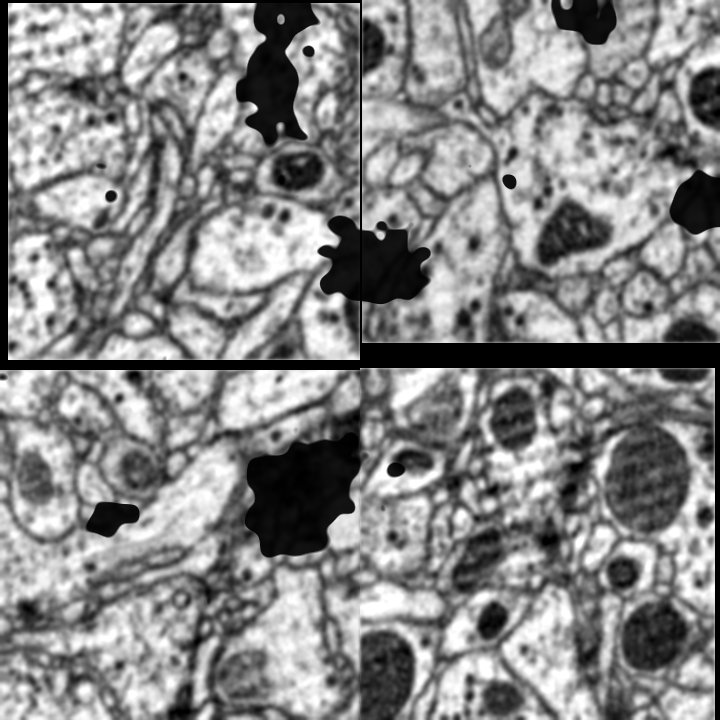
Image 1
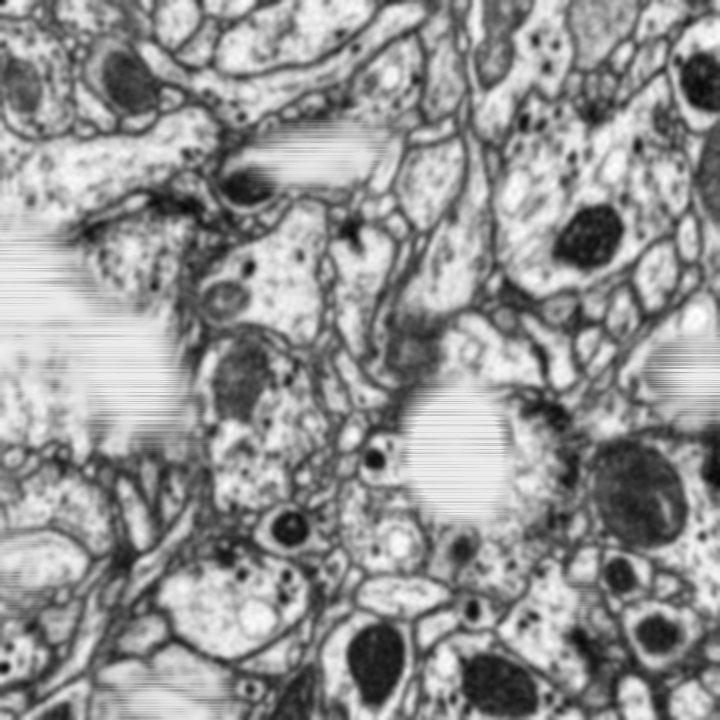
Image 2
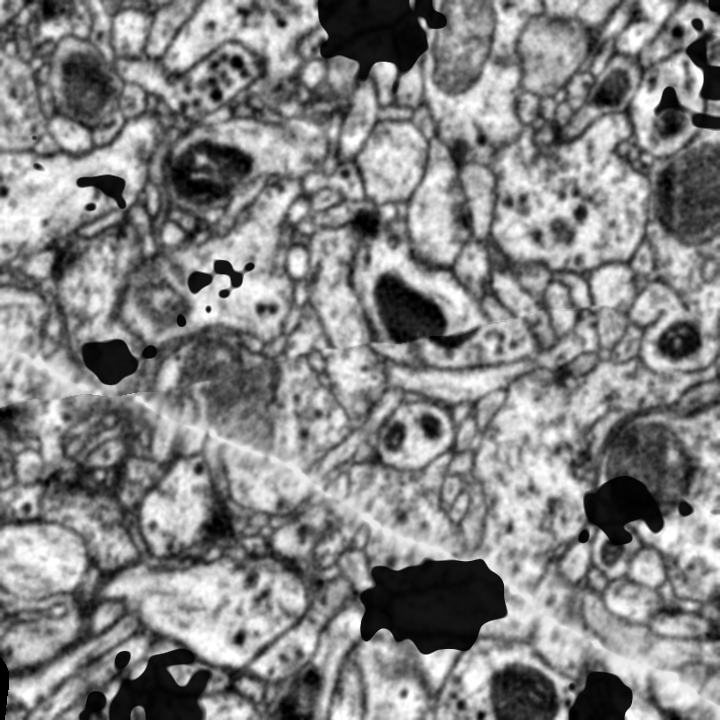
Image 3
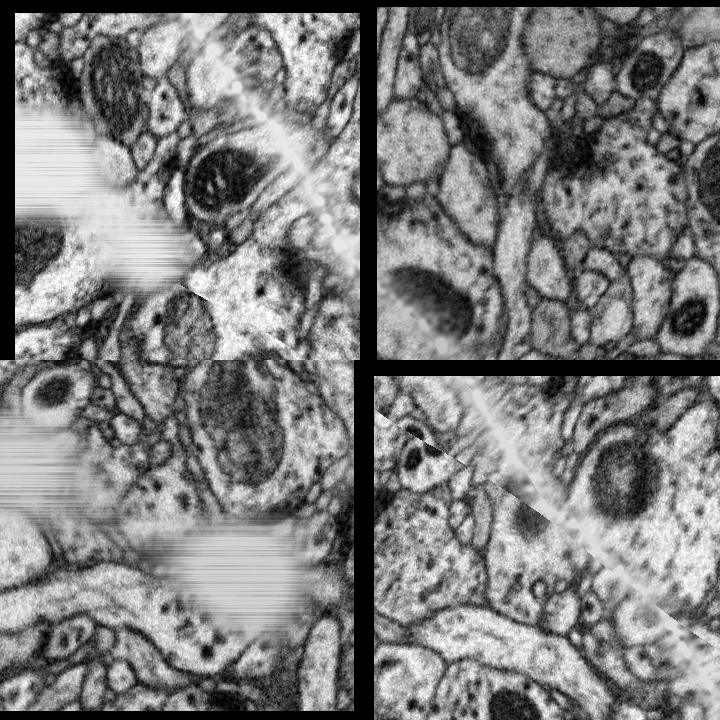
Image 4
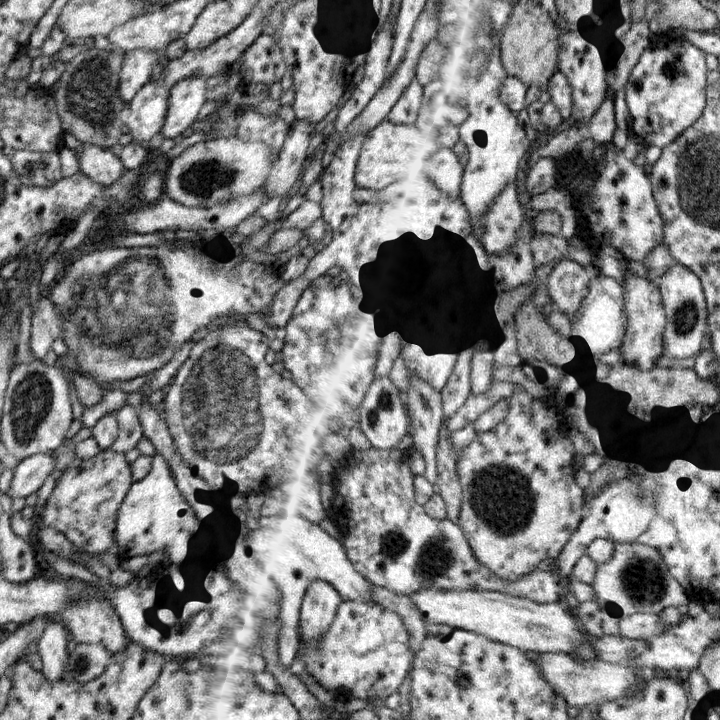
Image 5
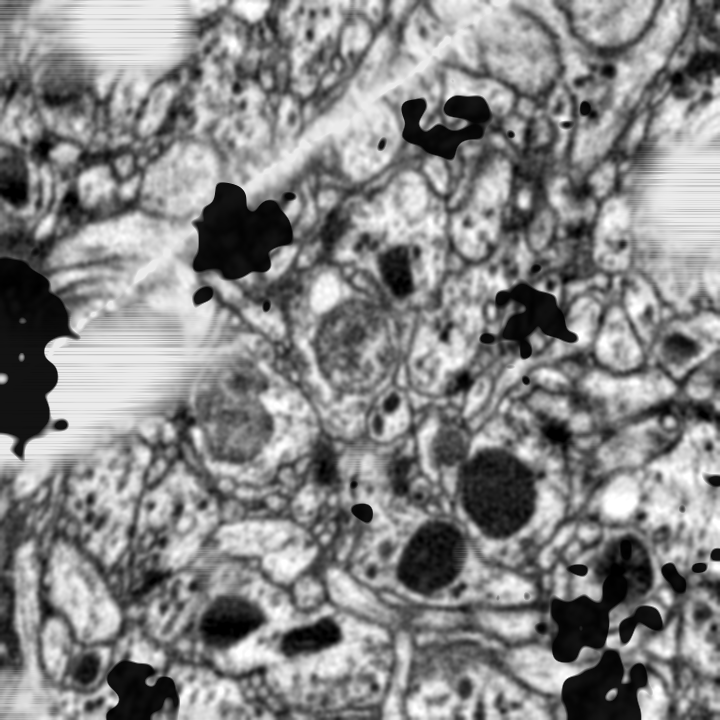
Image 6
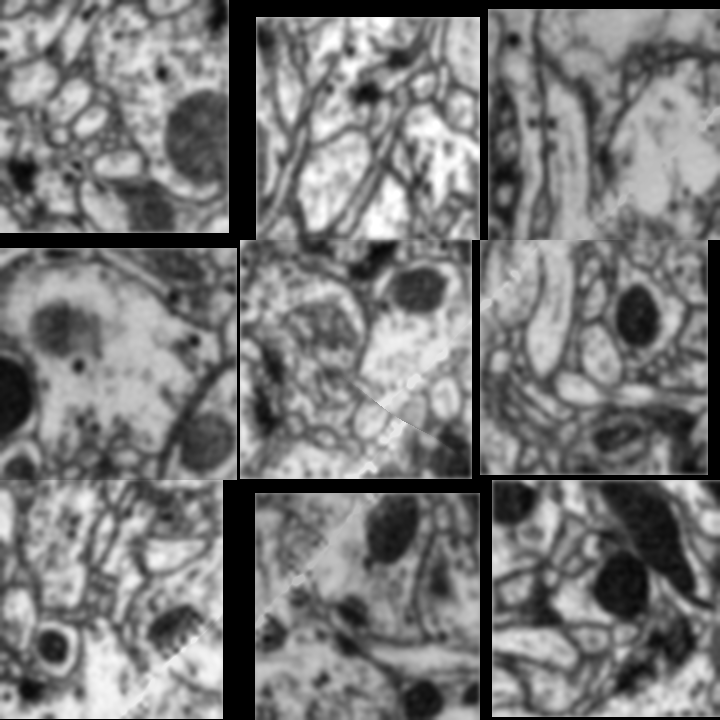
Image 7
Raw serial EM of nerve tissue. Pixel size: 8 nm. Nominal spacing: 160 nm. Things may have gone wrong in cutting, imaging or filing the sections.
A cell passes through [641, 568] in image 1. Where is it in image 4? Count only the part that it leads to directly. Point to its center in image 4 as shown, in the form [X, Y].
[611, 584]

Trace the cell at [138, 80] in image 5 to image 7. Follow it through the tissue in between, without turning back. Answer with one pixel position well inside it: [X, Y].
[35, 83]

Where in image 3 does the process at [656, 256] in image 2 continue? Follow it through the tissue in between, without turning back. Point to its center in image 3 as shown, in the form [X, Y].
[614, 290]

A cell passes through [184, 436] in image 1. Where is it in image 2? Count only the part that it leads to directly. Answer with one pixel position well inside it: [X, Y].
[199, 53]

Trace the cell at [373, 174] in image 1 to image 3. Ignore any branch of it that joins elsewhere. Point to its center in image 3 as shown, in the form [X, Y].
[365, 111]

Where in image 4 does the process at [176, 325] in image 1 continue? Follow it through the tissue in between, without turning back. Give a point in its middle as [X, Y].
[150, 668]

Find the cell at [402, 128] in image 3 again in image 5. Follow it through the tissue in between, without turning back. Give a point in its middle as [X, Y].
[390, 151]

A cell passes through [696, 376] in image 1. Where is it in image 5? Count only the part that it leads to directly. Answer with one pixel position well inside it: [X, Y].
[685, 299]

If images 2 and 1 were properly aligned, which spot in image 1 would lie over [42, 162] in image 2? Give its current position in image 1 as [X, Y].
[44, 551]

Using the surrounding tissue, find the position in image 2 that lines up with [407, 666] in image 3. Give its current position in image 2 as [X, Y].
[384, 652]

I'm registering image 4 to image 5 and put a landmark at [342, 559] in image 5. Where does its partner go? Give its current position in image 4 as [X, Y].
[342, 585]

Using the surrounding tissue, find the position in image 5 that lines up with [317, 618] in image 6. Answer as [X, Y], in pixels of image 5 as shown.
[325, 616]

